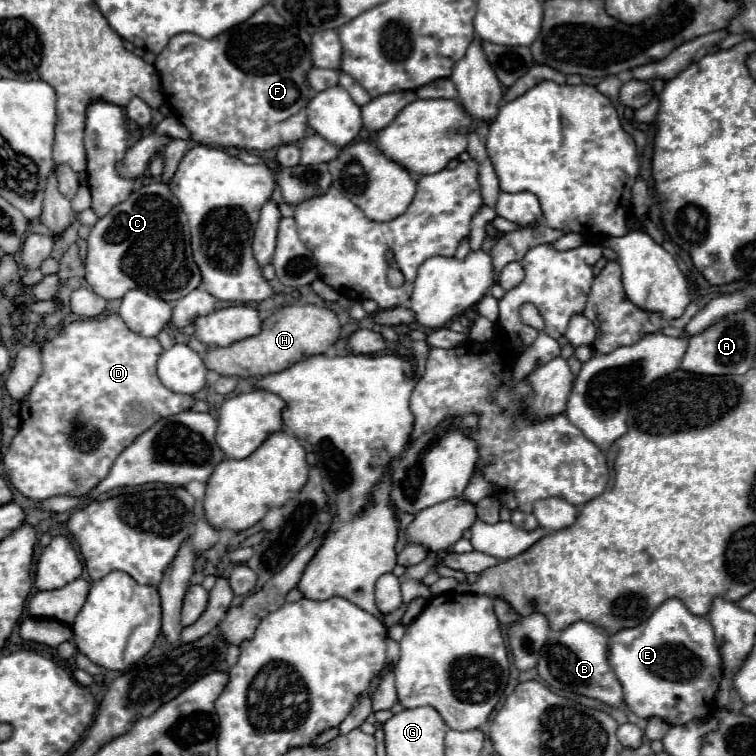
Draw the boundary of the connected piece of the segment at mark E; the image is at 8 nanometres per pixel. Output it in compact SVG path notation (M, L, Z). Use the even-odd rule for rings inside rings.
M679 598L663 602L649 620L635 628L623 628L609 636L607 662L623 688L623 700L639 718L661 718L667 724L687 724L691 720L707 718L713 712L713 696L723 676L723 660L711 622L705 616L695 616Z

